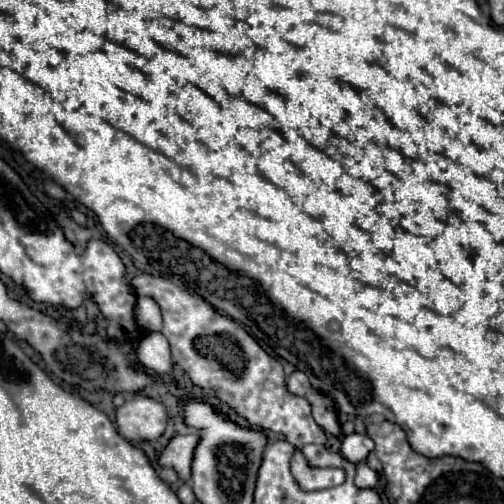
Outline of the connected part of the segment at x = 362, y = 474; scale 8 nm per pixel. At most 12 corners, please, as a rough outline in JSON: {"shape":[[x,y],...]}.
{"shape":[[367,463],[357,465],[355,485],[373,489],[379,477]]}

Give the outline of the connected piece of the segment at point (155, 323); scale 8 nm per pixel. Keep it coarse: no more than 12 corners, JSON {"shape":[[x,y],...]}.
{"shape":[[151,297],[137,299],[135,317],[147,331],[163,325],[161,309]]}

